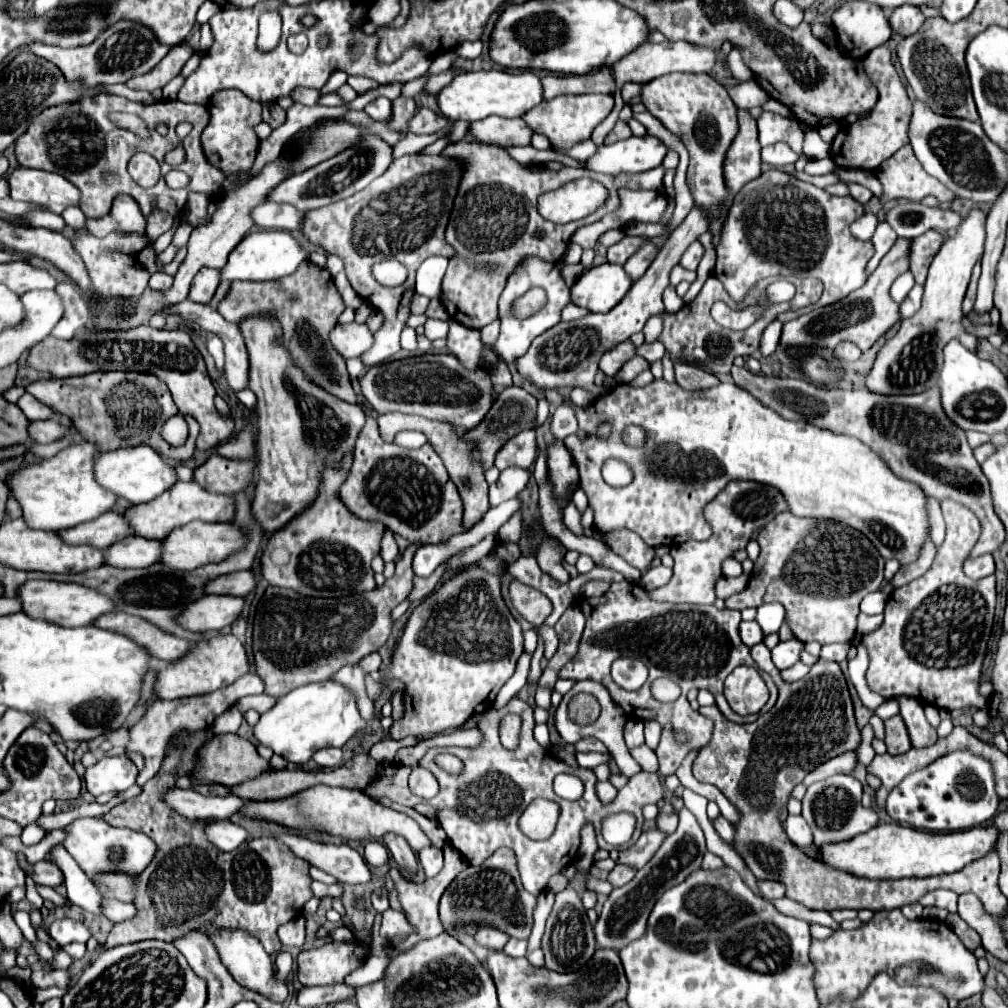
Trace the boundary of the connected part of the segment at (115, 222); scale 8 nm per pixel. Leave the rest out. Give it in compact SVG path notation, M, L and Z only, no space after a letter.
M118 195L112 203L112 211L102 219L86 219L86 229L96 235L104 237L112 231L124 231L124 233L144 233L146 219L140 213L138 203L128 195Z

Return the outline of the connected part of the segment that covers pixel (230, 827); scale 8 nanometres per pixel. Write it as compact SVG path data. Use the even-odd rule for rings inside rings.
M214 821L206 827L208 841L214 843L220 851L234 851L240 843L248 839L248 831L234 821Z

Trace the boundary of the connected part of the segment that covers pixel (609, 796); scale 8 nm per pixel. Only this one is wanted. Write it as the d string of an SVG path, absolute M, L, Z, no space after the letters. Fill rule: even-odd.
M598 781L596 783L596 793L598 793L598 799L606 805L616 799L616 787L610 781L602 781L602 783Z

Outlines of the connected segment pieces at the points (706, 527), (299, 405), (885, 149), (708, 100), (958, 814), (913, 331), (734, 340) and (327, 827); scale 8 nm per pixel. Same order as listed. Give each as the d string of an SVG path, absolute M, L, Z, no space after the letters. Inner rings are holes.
M662 379L638 389L618 385L596 403L588 407L576 407L576 415L582 421L582 431L586 433L586 437L576 437L578 441L564 441L564 445L574 457L574 463L580 471L582 489L588 495L590 507L594 507L594 527L602 533L618 527L628 527L638 533L650 547L674 547L688 539L706 541L708 537L712 537L712 529L704 517L704 507L722 491L728 481L754 479L758 483L776 487L784 495L790 511L796 517L832 519L846 523L864 533L884 559L896 559L900 561L900 565L914 563L920 555L922 545L930 537L930 521L926 511L928 497L924 495L924 491L920 491L920 487L916 487L914 483L908 483L894 475L884 459L876 455L868 445L854 437L820 429L812 423L788 421L770 407L764 407L754 395L732 383L720 383L712 389L694 393L684 391L676 383L670 385ZM600 423L610 423L610 437L600 439L596 435ZM626 425L644 427L646 445L642 449L626 447L620 441L620 433ZM610 457L622 459L632 467L634 481L628 487L610 487L602 479L602 463Z
M250 317L240 323L240 331L246 339L246 347L250 353L250 389L258 397L256 405L256 417L258 417L258 485L256 485L256 497L254 497L254 515L262 523L262 527L268 533L278 531L280 527L286 527L296 515L300 515L304 509L308 509L314 499L318 497L320 485L322 485L322 473L326 467L340 469L340 463L346 455L354 451L356 439L366 423L366 415L360 405L344 403L342 399L336 399L334 395L328 395L318 385L310 383L308 377L292 365L288 351L280 347L280 325L274 319L264 317Z
M876 47L872 49L866 57L864 57L864 69L870 77L870 81L876 85L878 89L878 103L874 105L874 109L858 119L852 125L844 125L840 129L840 133L834 137L832 147L830 147L830 157L834 159L834 163L838 167L844 169L866 169L866 171L874 171L880 167L882 161L886 161L888 157L892 157L900 147L908 145L908 123L910 123L910 99L906 93L906 87L902 85L892 59L890 59L890 51L888 47Z
M662 75L660 79L654 79L652 83L646 83L642 87L640 99L644 103L644 107L674 135L680 137L680 141L686 145L688 153L690 153L690 165L688 165L688 185L690 191L694 195L694 203L704 207L708 211L708 217L712 221L710 231L714 233L714 245L720 239L720 229L722 229L722 221L724 221L724 199L726 199L726 187L724 187L724 179L722 179L722 161L726 155L728 145L732 143L732 139L736 137L738 131L738 121L736 121L736 105L732 103L728 91L716 83L716 79L712 79L710 75Z
M952 751L952 753L936 759L928 767L914 771L902 783L898 783L886 799L886 813L896 823L906 823L906 825L910 825L914 829L922 829L922 831L960 831L960 829L970 829L970 827L978 827L986 821L992 821L996 815L996 809L998 809L998 801L1000 799L996 793L996 779L994 779L992 763L970 751Z
M972 207L962 219L954 235L948 235L934 255L924 283L922 309L912 317L900 323L900 329L890 337L880 349L870 375L866 377L866 389L878 395L914 395L922 393L938 383L938 375L944 359L944 345L964 335L964 313L962 299L970 283L972 267L984 255L986 241L986 213L980 207Z
M708 277L708 281L704 283L702 291L696 295L696 299L692 303L686 303L680 311L676 313L662 313L662 323L664 329L658 337L660 343L664 343L666 351L676 359L676 361L684 361L684 363L692 363L692 365L702 365L706 371L710 373L730 373L732 369L732 361L738 355L752 355L754 349L758 347L760 341L760 333L762 329L776 319L778 313L782 311L796 311L800 307L806 305L814 305L820 295L822 295L822 283L818 279L800 279L800 277L790 277L790 281L796 285L796 295L792 301L788 303L766 303L764 301L764 311L762 315L756 319L756 323L744 331L732 331L732 329L724 329L720 327L712 315L710 315L710 307L714 305L714 301L728 301L728 293L724 291L722 283L716 277Z
M314 785L282 801L262 801L262 803L246 801L246 807L242 811L250 817L256 815L260 819L276 821L290 829L314 829L314 831L328 831L332 835L340 835L346 839L376 839L376 841L382 841L386 833L396 833L404 837L414 851L430 845L428 837L422 833L418 823L410 819L406 813L398 813L394 809L382 807L364 791L346 789L346 787Z

